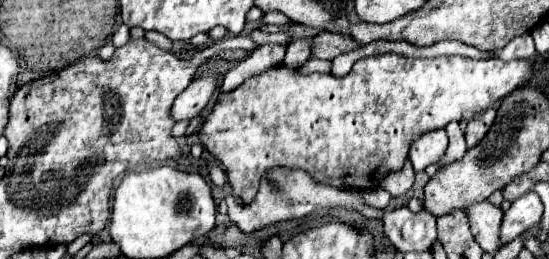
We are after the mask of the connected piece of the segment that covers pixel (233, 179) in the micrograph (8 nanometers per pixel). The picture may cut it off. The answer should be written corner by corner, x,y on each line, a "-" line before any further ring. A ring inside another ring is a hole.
371,56
355,62
351,72
343,78
337,78
329,72
301,74
299,70
279,64
265,70
261,76
247,78
233,92
221,94
199,130
199,140
223,164
229,184
243,204
253,202
263,172
275,166
305,170
315,182
335,188
373,190
389,172
403,168
409,156
409,144
413,144
413,140
425,132
445,128
449,122
461,122
479,116
497,100
519,88
531,76
531,72
533,64
527,60
471,60
463,56

